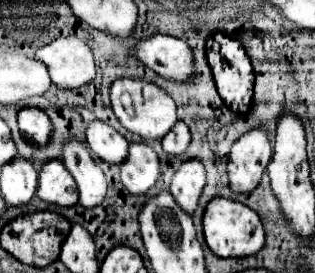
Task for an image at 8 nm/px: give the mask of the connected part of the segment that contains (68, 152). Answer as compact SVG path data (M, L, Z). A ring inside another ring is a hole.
M76 138L68 140L62 150L62 160L68 172L74 176L80 192L80 206L90 210L96 208L106 196L106 178L100 166L90 156L90 150L84 142Z

